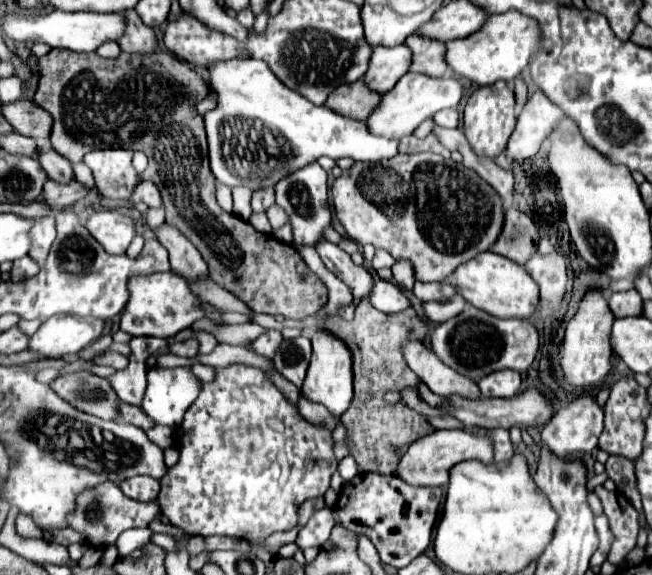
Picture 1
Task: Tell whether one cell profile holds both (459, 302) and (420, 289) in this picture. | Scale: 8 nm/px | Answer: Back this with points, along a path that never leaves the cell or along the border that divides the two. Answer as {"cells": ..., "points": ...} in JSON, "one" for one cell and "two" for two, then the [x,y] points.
{"cells":"two","points":[[421,303],[429,301],[446,301],[452,299],[454,297],[455,289]]}

